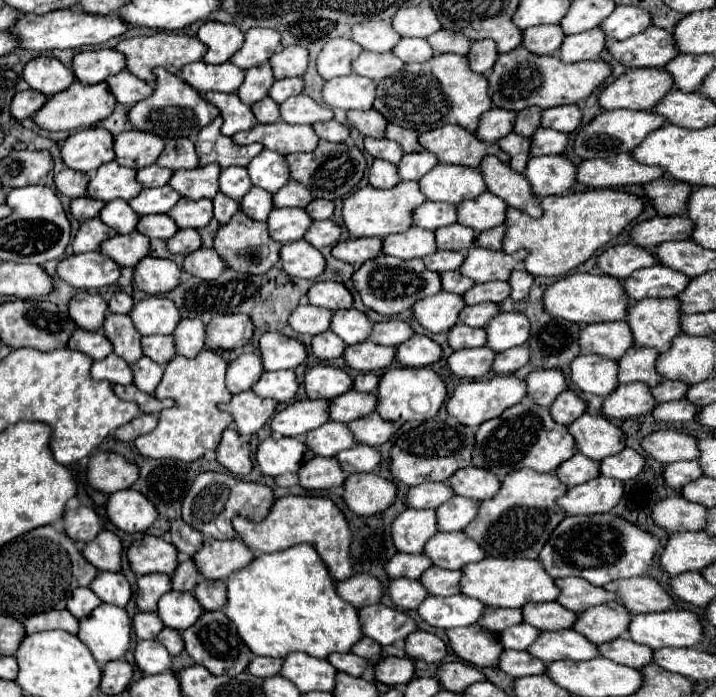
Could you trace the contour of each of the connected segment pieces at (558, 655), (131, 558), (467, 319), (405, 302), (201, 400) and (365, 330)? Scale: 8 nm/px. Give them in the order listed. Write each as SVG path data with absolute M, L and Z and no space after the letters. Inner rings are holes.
M574 630L542 632L540 640L536 640L528 652L544 664L554 660L590 660L598 656L596 644L588 642Z
M146 534L142 540L136 540L126 550L126 556L136 576L152 572L170 576L176 568L176 548L158 536Z
M484 302L484 304L476 304L476 306L466 306L460 314L458 314L458 320L470 328L484 328L486 322L498 314L500 308L498 304L490 304L490 302Z
M438 250L430 256L424 256L422 260L418 260L418 258L402 260L402 258L392 258L392 256L378 256L376 260L364 262L352 276L354 288L358 290L364 306L368 306L370 310L374 310L382 316L396 316L404 310L410 310L416 300L436 294L440 290L438 274L446 272L446 270L458 270L460 264L464 262L464 256L460 252L440 252Z
M202 350L196 358L174 356L164 366L164 376L154 392L158 400L172 398L174 406L160 412L158 426L134 440L136 450L148 458L174 458L184 462L198 460L206 450L214 450L220 442L220 434L230 426L232 416L216 408L218 402L228 402L232 394L224 386L228 362L212 350Z
M354 308L336 310L332 314L330 330L350 346L350 344L364 342L368 338L368 334L372 330L372 322L360 310L354 310Z

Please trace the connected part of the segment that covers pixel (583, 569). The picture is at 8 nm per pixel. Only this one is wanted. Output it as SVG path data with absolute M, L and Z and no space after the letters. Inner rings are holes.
M614 514L568 516L558 524L558 528L554 528L548 542L540 550L538 560L552 578L578 576L594 586L604 586L612 580L646 574L658 546L660 542L652 534L642 532L638 526Z

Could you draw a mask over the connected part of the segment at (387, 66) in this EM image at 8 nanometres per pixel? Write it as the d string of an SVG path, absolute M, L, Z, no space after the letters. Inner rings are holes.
M362 52L354 62L352 62L352 70L354 74L360 76L368 76L372 80L382 80L394 72L398 72L404 66L404 62L400 58L396 58L394 54L376 54L376 52Z

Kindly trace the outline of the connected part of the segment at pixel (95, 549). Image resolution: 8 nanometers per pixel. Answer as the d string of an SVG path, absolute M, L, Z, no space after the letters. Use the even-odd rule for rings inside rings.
M102 530L96 536L96 540L82 546L82 556L96 570L118 572L120 570L120 554L122 554L120 538L114 532L108 532L108 530Z

